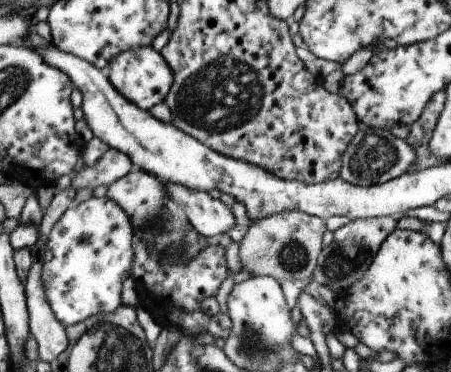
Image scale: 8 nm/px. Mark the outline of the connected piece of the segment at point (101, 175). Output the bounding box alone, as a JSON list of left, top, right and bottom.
[71,148,135,192]

